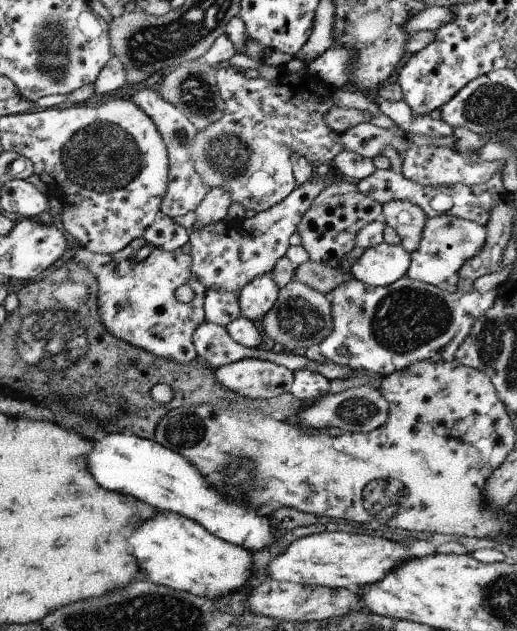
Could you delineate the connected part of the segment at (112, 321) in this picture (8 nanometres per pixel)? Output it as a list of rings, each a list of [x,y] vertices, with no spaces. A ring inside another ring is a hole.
[[[135,238],[127,247],[113,255],[98,254],[103,259],[103,267],[99,267],[99,315],[105,327],[119,339],[129,341],[131,345],[151,353],[155,357],[162,357],[169,361],[189,364],[198,359],[192,340],[195,329],[203,323],[205,285],[191,273],[191,254],[185,254],[179,249],[167,251],[159,247],[151,249],[151,254],[144,261],[135,261],[135,254],[145,246],[145,239]],[[182,285],[188,285],[194,292],[191,302],[182,303],[175,297],[175,291]]]

